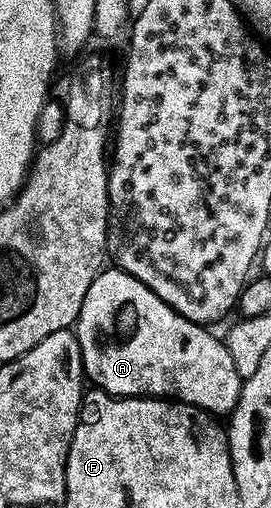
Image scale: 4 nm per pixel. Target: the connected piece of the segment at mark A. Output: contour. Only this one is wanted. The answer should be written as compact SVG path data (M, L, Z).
M103 269L98 272L98 276L92 281L92 285L88 285L88 293L84 293L84 305L80 305L80 313L78 314L78 322L76 324L76 334L80 341L80 349L82 350L82 370L85 378L90 379L95 388L104 390L110 395L120 395L123 397L169 397L184 403L191 403L193 407L199 407L201 411L209 413L211 416L222 417L229 416L233 411L236 401L242 392L242 384L244 380L240 377L240 373L236 373L236 365L232 365L232 353L228 353L225 342L221 338L218 339L213 335L213 330L207 329L203 324L194 323L190 319L185 319L178 311L174 311L160 297L156 297L156 293L152 293L152 289L148 289L148 285L144 285L136 277L132 277L121 269Z

